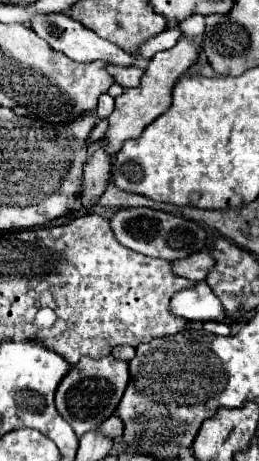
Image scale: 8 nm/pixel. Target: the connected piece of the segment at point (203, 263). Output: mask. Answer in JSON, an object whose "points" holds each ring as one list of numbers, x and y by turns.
{"points":[[202,251,194,253,194,257,184,257,182,261,174,261,172,269,178,277,188,277,190,281,202,281,206,279,208,271,214,267,214,259]]}

